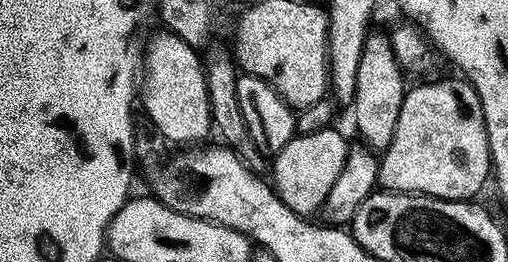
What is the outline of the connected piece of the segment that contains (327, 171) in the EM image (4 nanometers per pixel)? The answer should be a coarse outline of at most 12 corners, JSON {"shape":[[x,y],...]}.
{"shape":[[335,128],[296,133],[269,178],[286,206],[318,215],[345,168]]}

